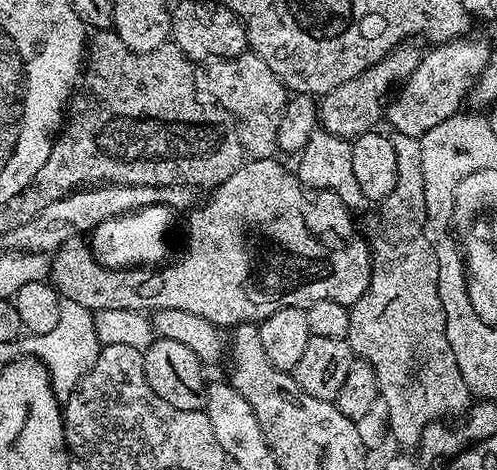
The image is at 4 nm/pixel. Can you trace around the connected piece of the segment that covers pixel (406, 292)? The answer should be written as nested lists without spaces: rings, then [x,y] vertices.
[[[392,132],[390,139],[394,154],[398,154],[398,182],[385,200],[379,201],[380,225],[376,237],[371,237],[372,277],[370,286],[358,302],[349,307],[350,330],[348,344],[353,357],[365,360],[378,378],[380,400],[388,411],[388,430],[391,439],[405,444],[405,449],[415,449],[424,429],[437,422],[447,421],[447,416],[463,417],[474,397],[454,362],[454,350],[446,338],[446,310],[438,290],[440,263],[434,254],[431,235],[426,227],[426,190],[422,178],[422,146],[417,137]]]

